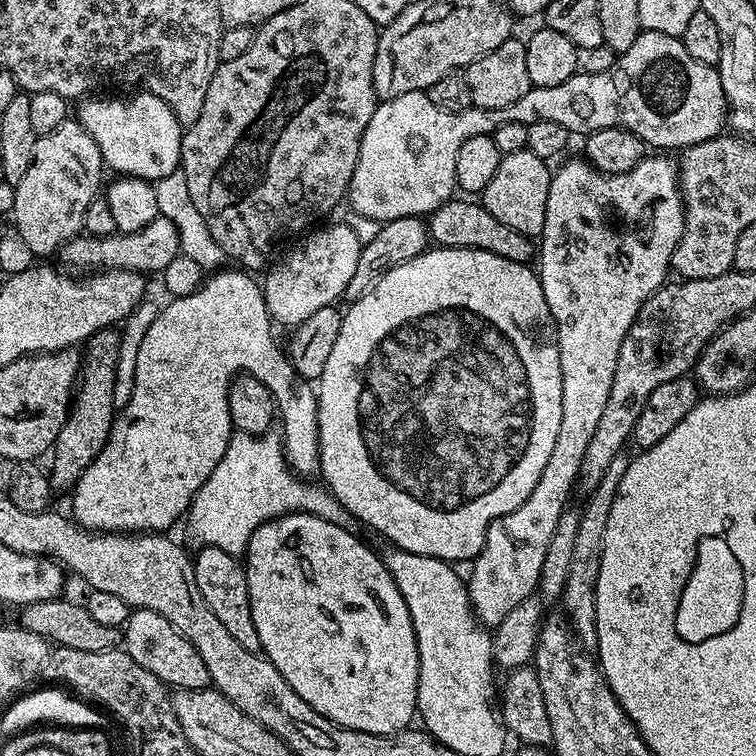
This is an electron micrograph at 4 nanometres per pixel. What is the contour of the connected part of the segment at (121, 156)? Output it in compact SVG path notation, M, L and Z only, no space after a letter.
M143 90L137 91L137 96L116 96L113 100L92 100L96 98L84 98L79 101L80 113L78 119L80 125L87 130L90 138L94 138L94 142L98 142L98 150L100 156L104 159L105 165L109 169L113 168L116 174L120 176L137 176L140 180L149 182L157 182L163 179L164 176L170 174L172 171L179 169L180 166L180 147L182 146L182 126L178 122L178 118L172 113L172 108L162 98L158 98L153 92L145 92Z

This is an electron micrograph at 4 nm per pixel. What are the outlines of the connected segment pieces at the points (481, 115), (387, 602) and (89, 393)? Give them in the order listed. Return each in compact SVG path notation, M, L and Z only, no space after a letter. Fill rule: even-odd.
M641 31L634 46L617 55L610 70L602 70L602 74L577 71L576 75L566 78L566 82L558 86L533 87L526 90L518 102L502 106L502 110L473 107L461 112L442 110L442 106L434 106L434 102L430 102L427 91L407 92L401 96L392 96L389 100L380 100L370 118L370 126L366 126L366 134L362 134L358 166L354 166L346 200L352 203L351 211L371 220L383 222L407 216L427 217L435 208L453 199L457 191L454 158L462 142L466 142L466 138L487 136L506 122L527 125L534 122L558 122L558 126L566 126L569 134L591 134L607 128L621 128L630 130L630 134L638 137L649 149L683 150L721 135L726 128L728 110L728 99L722 90L720 73L713 65L693 58L681 37Z
M292 512L289 516L279 516L254 530L248 543L246 553L246 567L244 570L248 579L248 593L250 594L250 610L254 614L254 626L258 630L258 640L263 655L290 682L294 694L302 698L318 714L333 720L338 726L350 730L366 730L366 734L386 734L393 736L396 732L405 731L408 724L417 715L416 691L418 690L418 674L420 673L420 659L414 626L410 622L410 610L406 610L406 602L385 566L381 553L367 548L352 530L342 526L334 526L334 522L326 522L326 518L318 518L310 512Z
M115 327L104 328L96 332L86 342L82 352L82 371L74 389L72 407L68 410L68 417L58 430L58 438L51 446L52 468L50 479L52 487L57 493L67 493L76 487L78 478L94 462L96 455L106 446L110 438L112 421L118 415L114 402L114 378L118 366L118 348L120 346L120 332Z

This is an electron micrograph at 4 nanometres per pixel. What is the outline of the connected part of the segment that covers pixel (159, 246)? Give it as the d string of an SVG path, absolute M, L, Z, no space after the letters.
M156 216L150 226L142 226L137 232L125 232L111 236L91 236L81 234L68 241L62 249L62 257L69 264L67 267L84 268L80 270L107 270L110 268L125 268L131 272L145 274L163 273L176 256L181 255L179 232L175 223L164 216Z

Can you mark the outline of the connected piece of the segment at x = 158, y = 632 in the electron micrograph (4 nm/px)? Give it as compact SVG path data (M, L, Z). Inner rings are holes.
M138 608L129 615L122 629L122 647L130 654L130 658L134 658L134 662L138 662L138 666L142 666L142 670L150 670L150 674L167 684L169 689L185 688L193 692L209 687L208 671L206 662L202 662L202 654L198 654L192 643L177 628L170 626L162 614L154 614L154 610Z

